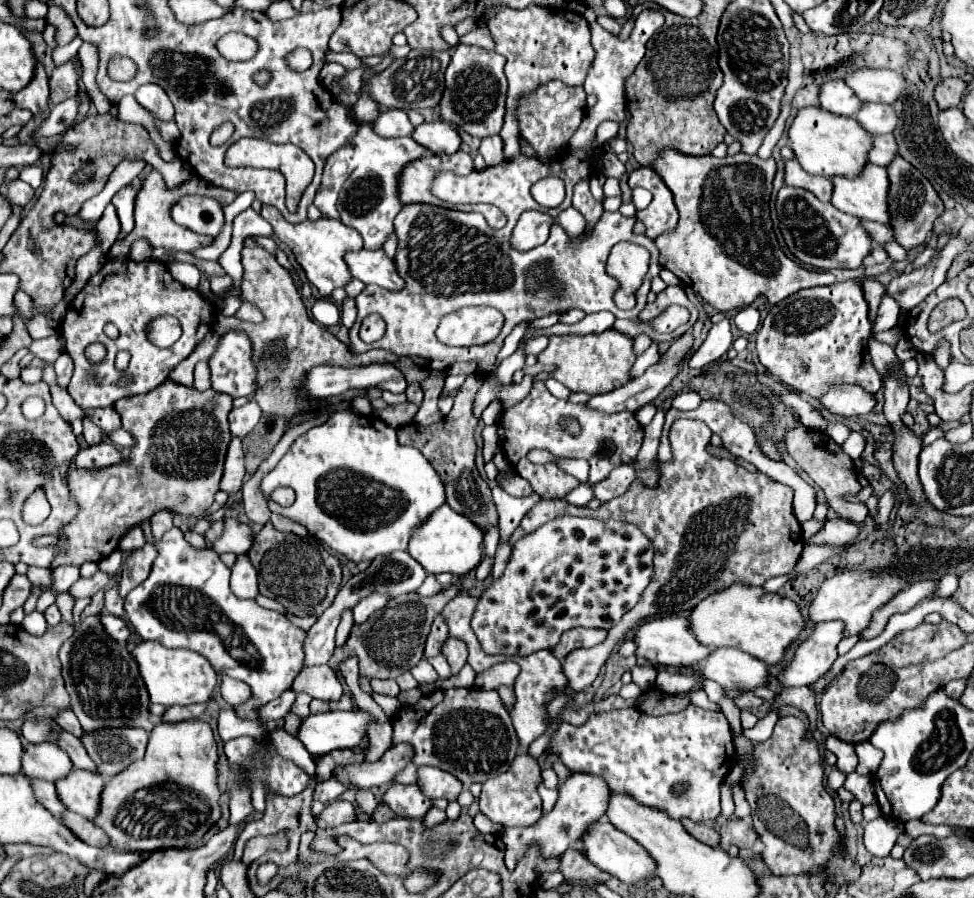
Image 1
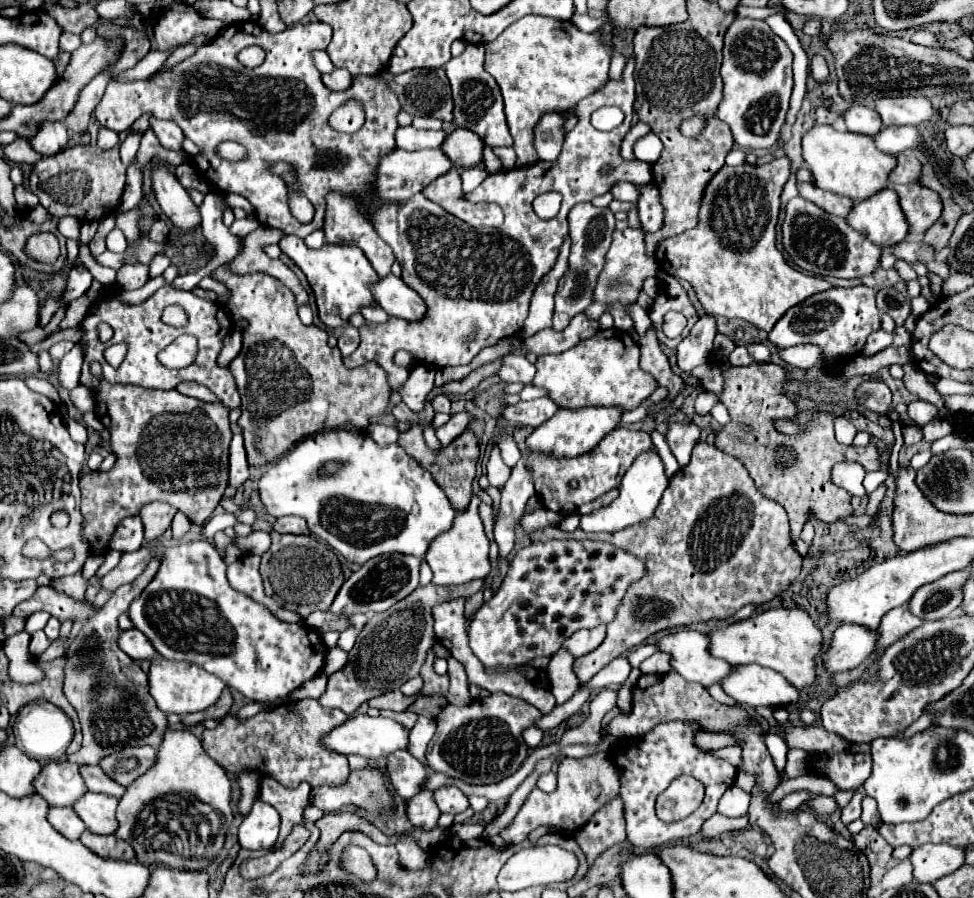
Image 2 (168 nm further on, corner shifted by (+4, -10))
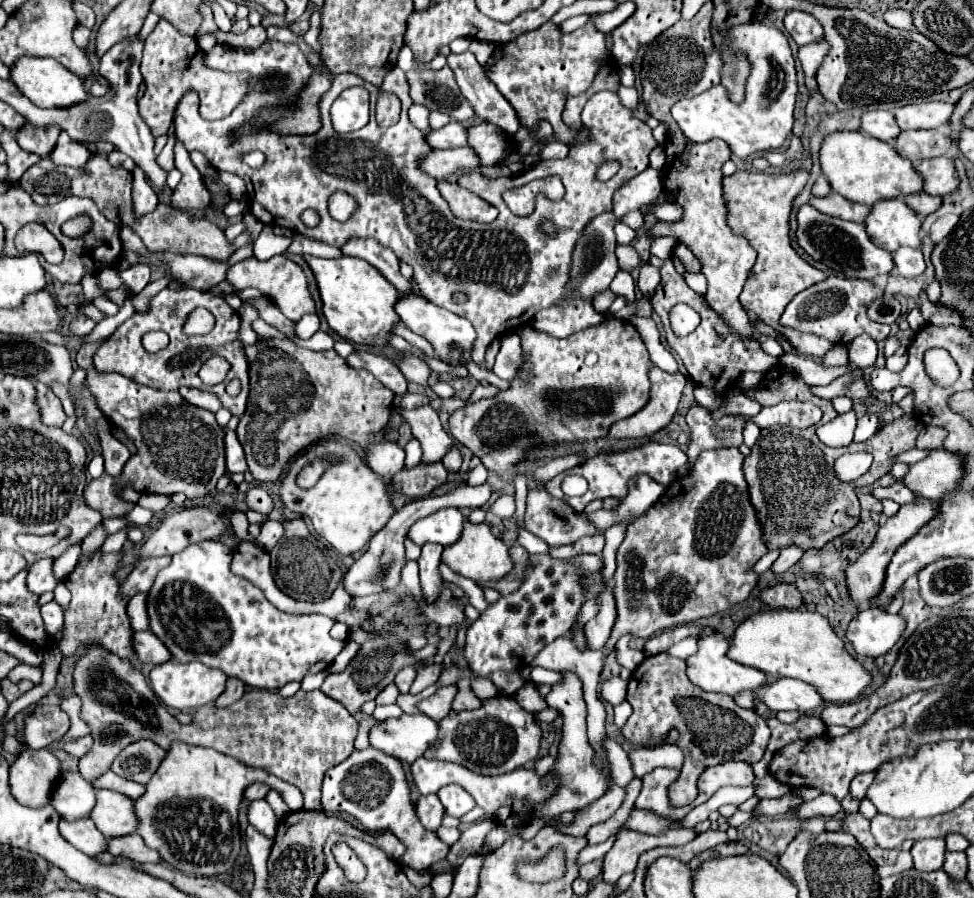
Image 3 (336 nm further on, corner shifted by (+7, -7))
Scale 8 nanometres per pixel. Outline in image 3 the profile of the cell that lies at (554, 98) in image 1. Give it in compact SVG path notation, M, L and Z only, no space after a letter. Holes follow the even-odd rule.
M548 143L548 147L544 147L540 151L542 159L566 159L568 157L568 147L560 145L560 143Z

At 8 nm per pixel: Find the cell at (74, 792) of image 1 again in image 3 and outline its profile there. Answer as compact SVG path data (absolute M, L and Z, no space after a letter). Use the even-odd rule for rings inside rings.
M98 789L96 799L96 811L90 819L104 835L122 837L136 831L138 817L134 813L134 799L108 789Z

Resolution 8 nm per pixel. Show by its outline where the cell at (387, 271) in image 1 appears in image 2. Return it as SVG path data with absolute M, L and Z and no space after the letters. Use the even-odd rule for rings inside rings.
M389 274L371 284L371 294L375 302L389 314L403 320L423 318L423 300L415 290L411 290L401 278Z

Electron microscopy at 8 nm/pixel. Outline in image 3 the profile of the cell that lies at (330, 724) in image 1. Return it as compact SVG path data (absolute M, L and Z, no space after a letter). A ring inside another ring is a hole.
M420 711L380 721L370 731L370 745L404 763L414 763L436 739L438 723Z

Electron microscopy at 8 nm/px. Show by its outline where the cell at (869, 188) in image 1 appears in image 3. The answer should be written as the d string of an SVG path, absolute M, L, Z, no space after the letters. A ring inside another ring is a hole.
M892 199L892 201L880 201L872 207L872 215L868 215L866 219L866 231L872 239L872 243L876 243L878 247L894 253L900 247L914 247L920 249L922 247L922 237L920 237L920 225L922 219L904 203L904 199Z

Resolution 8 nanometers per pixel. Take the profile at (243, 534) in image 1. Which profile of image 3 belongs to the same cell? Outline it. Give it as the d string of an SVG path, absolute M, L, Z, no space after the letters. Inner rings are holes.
M270 519L270 521L266 521L266 523L262 525L262 531L260 531L260 535L258 535L258 543L260 543L260 547L264 547L266 551L270 551L270 549L280 541L282 535L284 535L282 523Z

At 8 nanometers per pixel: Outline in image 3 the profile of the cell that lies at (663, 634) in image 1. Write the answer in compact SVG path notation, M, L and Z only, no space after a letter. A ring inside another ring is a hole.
M716 633L716 635L710 635L708 639L700 639L698 641L698 653L688 657L686 659L686 673L688 673L688 679L702 687L704 691L716 691L716 693L726 693L726 695L738 695L742 691L750 691L750 693L756 693L758 689L762 689L764 685L770 683L768 675L764 675L762 671L756 671L754 667L746 667L742 663L736 663L732 661L726 653L730 649L730 641L722 635L722 633Z

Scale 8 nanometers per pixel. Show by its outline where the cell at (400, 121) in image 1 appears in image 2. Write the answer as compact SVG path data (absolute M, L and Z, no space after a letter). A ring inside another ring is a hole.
M399 126L395 132L395 146L403 150L439 148L447 134L443 130L417 130L413 126Z

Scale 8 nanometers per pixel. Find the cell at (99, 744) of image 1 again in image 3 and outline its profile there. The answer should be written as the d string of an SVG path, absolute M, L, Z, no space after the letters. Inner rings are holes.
M150 739L136 741L128 745L112 763L112 771L128 781L148 783L156 769L160 767L162 759L166 757L166 749L156 745Z

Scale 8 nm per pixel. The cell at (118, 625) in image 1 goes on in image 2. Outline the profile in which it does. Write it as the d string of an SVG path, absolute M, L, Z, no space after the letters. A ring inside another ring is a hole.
M135 628L121 632L117 638L117 644L133 660L151 660L157 654L155 648L147 642L147 638L143 634L139 634L139 630L135 630Z

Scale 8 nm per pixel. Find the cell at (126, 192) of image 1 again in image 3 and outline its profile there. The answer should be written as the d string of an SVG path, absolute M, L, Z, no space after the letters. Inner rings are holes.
M160 19L154 31L146 37L144 45L144 57L142 57L142 75L146 91L140 105L140 115L146 121L146 125L152 129L152 135L164 135L168 133L174 109L180 103L182 95L188 91L196 91L202 105L202 117L208 117L210 121L226 117L250 91L250 73L224 73L214 71L204 63L204 51L198 47L196 39L188 39L180 35L166 19Z

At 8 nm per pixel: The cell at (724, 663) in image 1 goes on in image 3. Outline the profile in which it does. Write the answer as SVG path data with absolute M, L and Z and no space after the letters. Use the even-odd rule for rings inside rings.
M798 679L772 681L770 687L764 687L764 691L760 691L760 695L756 697L774 711L808 713L826 705L826 701L814 685L808 685Z

